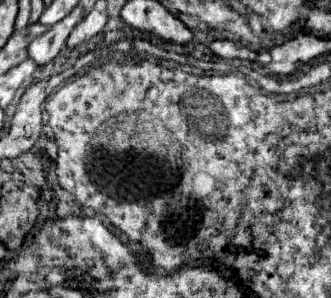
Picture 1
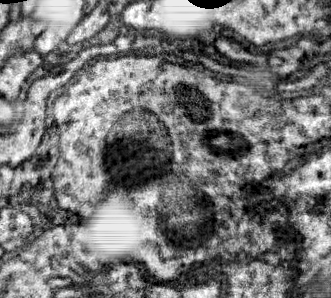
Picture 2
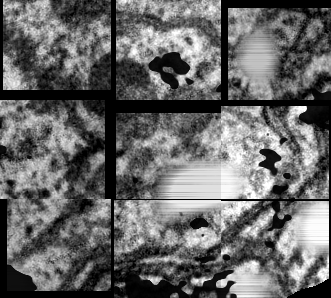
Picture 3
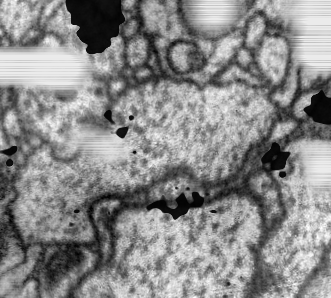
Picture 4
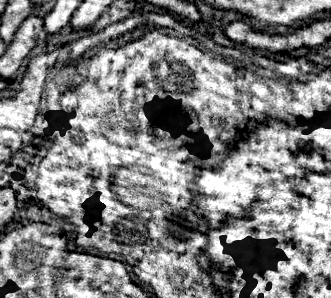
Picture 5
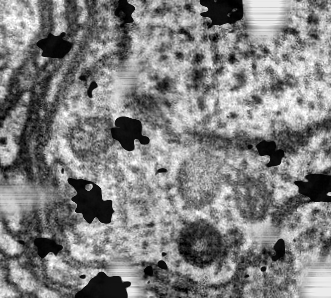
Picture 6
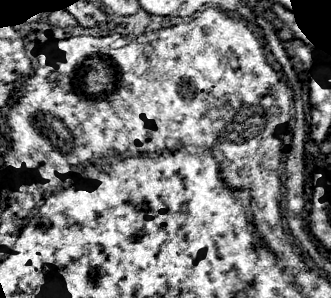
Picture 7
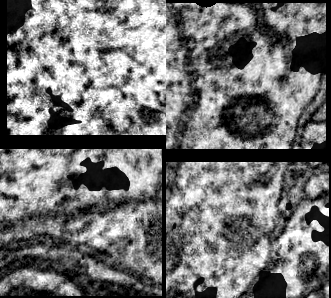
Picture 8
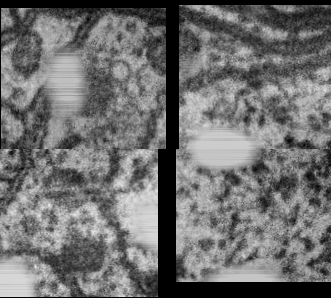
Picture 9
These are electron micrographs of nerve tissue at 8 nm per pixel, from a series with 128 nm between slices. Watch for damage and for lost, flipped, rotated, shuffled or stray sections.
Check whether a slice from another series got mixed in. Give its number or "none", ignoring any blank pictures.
4

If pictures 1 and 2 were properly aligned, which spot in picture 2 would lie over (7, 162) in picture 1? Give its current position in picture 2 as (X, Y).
(8, 182)

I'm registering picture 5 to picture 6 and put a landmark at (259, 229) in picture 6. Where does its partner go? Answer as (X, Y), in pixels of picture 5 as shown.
(94, 244)

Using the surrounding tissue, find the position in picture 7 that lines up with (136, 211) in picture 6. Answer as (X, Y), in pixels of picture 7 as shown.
(170, 82)

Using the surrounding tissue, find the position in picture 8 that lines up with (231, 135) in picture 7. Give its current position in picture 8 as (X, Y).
(155, 210)

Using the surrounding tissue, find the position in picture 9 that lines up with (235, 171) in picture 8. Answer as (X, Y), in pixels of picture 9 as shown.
(89, 148)

